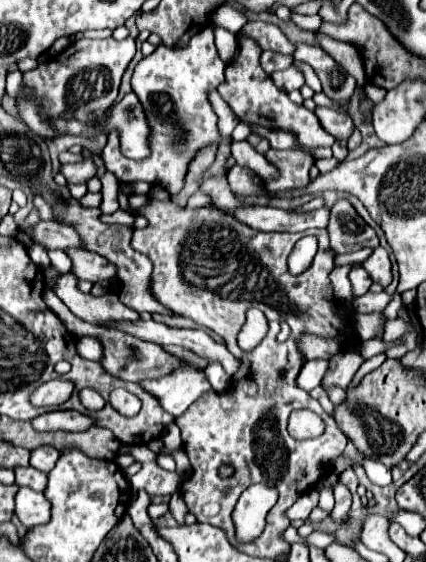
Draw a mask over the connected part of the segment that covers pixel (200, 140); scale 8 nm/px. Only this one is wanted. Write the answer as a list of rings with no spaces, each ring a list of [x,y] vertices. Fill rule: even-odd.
[[[205,27],[199,33],[195,33],[191,37],[191,41],[181,47],[181,49],[169,49],[169,47],[157,47],[157,51],[149,57],[143,57],[137,67],[135,73],[131,77],[131,85],[135,95],[139,97],[145,117],[149,121],[149,147],[151,153],[147,159],[127,159],[125,155],[121,155],[119,149],[119,133],[111,131],[109,139],[107,139],[107,147],[103,149],[103,163],[105,169],[111,171],[121,183],[131,183],[131,181],[145,181],[149,185],[157,185],[169,191],[169,195],[177,195],[183,185],[185,185],[185,175],[189,169],[189,163],[195,159],[195,155],[207,147],[207,145],[219,145],[221,143],[221,133],[217,127],[217,115],[207,99],[207,91],[217,87],[223,81],[223,71],[225,71],[225,63],[219,59],[217,55],[217,47],[213,43],[213,27]]]

